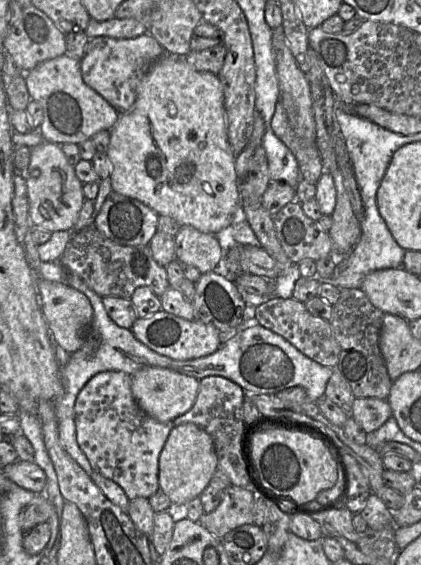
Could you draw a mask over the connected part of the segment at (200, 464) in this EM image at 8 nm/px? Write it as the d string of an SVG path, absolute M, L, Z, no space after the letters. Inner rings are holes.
M194 423L175 426L159 456L159 488L173 504L186 505L199 497L218 469L218 458L210 435Z

